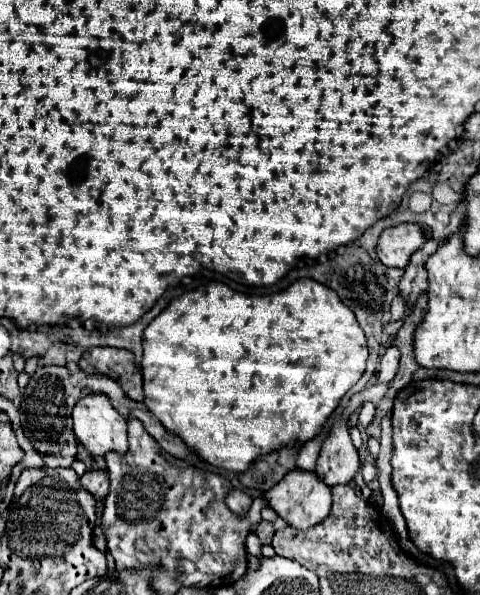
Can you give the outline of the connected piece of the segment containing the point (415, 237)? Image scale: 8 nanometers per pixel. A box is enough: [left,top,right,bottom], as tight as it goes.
[376,224,426,268]

